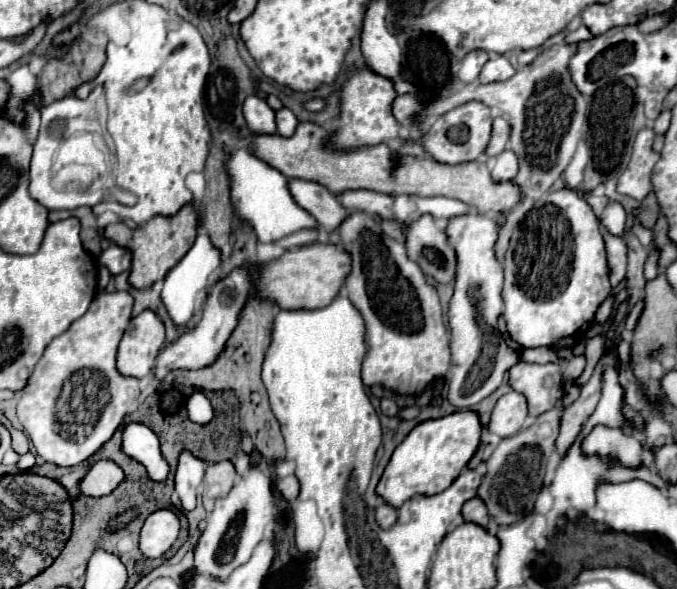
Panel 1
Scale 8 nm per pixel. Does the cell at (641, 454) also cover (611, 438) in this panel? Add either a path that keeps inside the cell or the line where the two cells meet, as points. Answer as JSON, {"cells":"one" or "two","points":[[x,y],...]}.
{"cells":"one","points":[[626,447]]}

